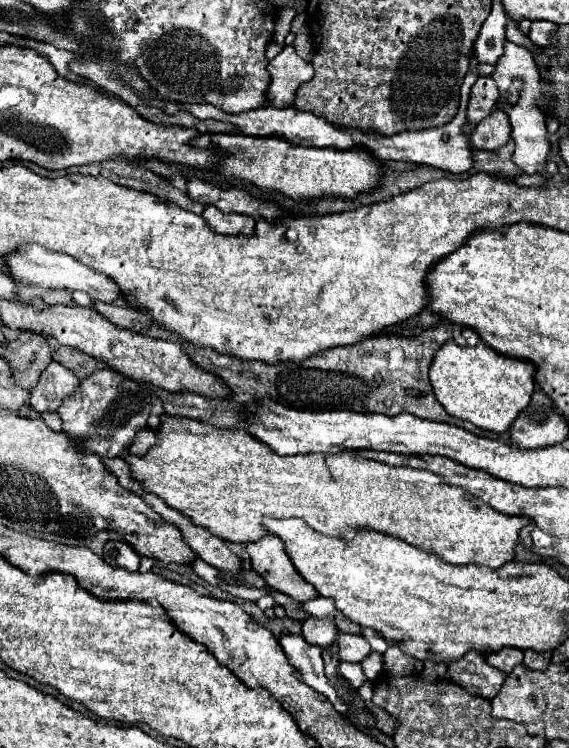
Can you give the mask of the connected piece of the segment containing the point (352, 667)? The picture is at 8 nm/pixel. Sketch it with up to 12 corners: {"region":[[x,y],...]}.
{"region":[[340,663],[340,673],[354,689],[366,675],[360,663]]}

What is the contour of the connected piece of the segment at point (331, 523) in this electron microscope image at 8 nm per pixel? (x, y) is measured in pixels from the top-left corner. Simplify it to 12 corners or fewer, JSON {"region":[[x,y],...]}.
{"region":[[162,417],[134,479],[216,537],[262,517],[512,561],[528,517],[434,473]]}

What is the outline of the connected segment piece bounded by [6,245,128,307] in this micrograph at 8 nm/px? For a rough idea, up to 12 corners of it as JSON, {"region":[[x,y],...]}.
{"region":[[24,245],[8,255],[18,283],[80,289],[128,305],[116,283],[70,255]]}

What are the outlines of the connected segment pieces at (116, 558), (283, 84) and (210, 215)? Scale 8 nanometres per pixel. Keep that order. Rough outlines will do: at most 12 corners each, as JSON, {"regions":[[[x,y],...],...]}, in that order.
{"regions":[[[126,543],[102,559],[116,569],[136,571],[140,555]],[[294,47],[268,63],[270,107],[290,107],[312,65]],[[206,205],[202,217],[222,235],[250,235],[254,217]]]}

